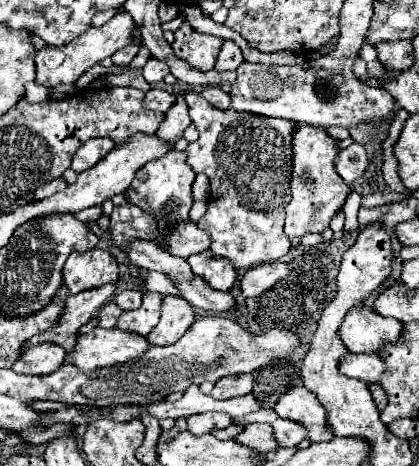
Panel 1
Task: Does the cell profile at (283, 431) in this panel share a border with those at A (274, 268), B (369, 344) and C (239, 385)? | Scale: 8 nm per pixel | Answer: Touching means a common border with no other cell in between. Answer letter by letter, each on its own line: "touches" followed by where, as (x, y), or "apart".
A: apart
B: apart
C: apart

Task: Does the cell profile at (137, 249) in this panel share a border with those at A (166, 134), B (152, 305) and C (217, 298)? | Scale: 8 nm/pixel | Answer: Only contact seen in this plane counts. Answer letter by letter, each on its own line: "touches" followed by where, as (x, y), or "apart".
A: apart
B: apart
C: touches (180, 280)

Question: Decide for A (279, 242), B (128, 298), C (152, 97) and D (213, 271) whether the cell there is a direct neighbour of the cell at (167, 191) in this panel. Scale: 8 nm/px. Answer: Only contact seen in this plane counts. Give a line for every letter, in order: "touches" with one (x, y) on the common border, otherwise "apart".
A: touches (188, 164)
B: apart
C: apart
D: apart

